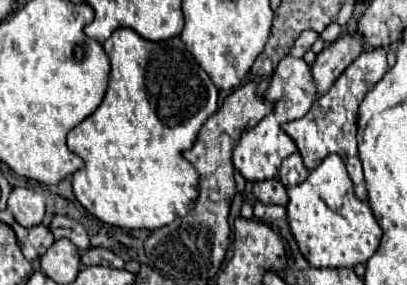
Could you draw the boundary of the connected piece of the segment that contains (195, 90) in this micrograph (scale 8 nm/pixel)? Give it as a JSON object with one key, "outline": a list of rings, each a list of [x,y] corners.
{"outline":[[[121,27],[103,43],[103,49],[111,61],[105,99],[93,115],[67,135],[67,147],[85,161],[85,169],[73,173],[73,193],[77,201],[103,223],[125,229],[159,229],[195,207],[199,177],[181,153],[191,149],[201,125],[217,111],[219,91],[179,37],[153,43],[133,29]]]}

